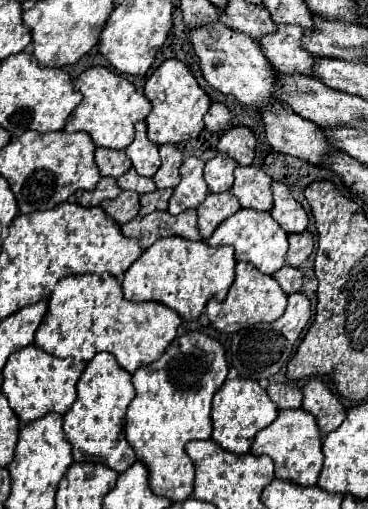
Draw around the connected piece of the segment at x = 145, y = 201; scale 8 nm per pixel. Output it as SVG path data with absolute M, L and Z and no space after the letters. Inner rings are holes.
M155 189L151 193L141 195L141 211L139 211L139 215L147 215L147 213L153 213L157 209L165 211L169 197L171 197L171 189Z

